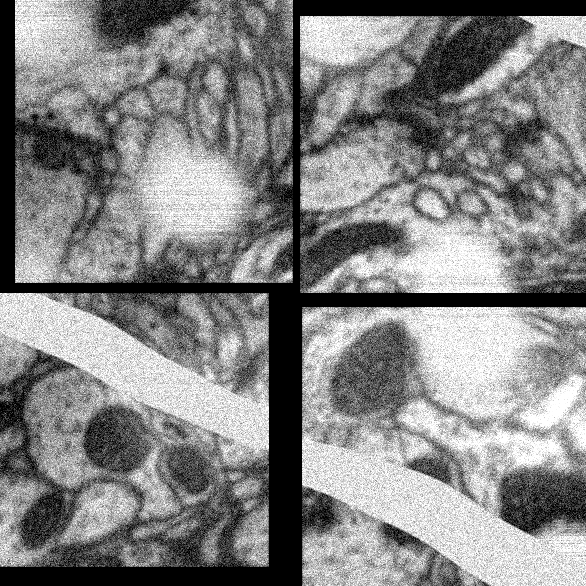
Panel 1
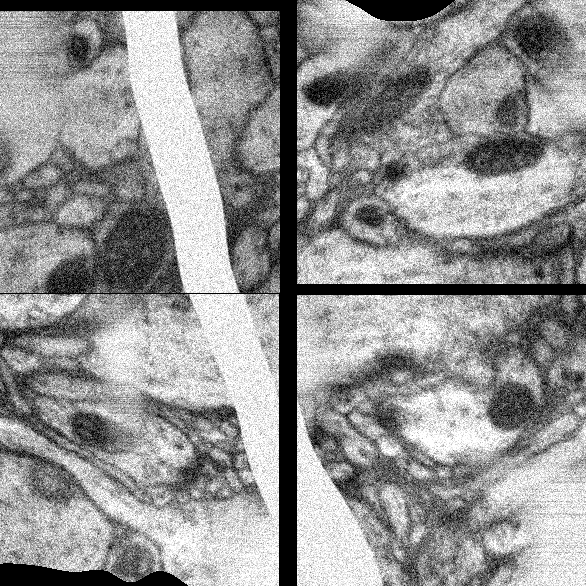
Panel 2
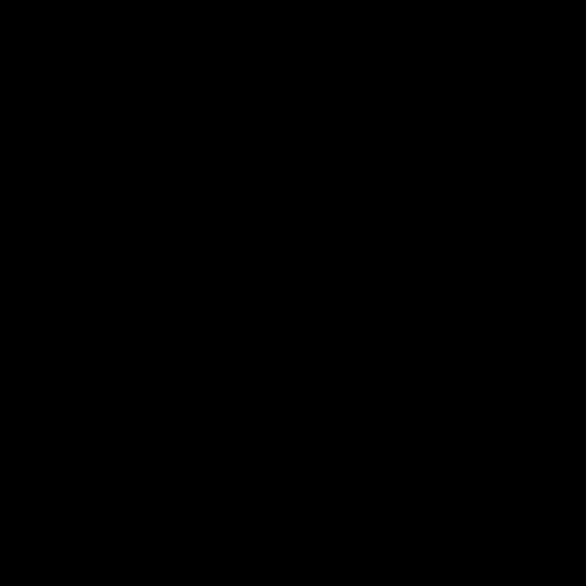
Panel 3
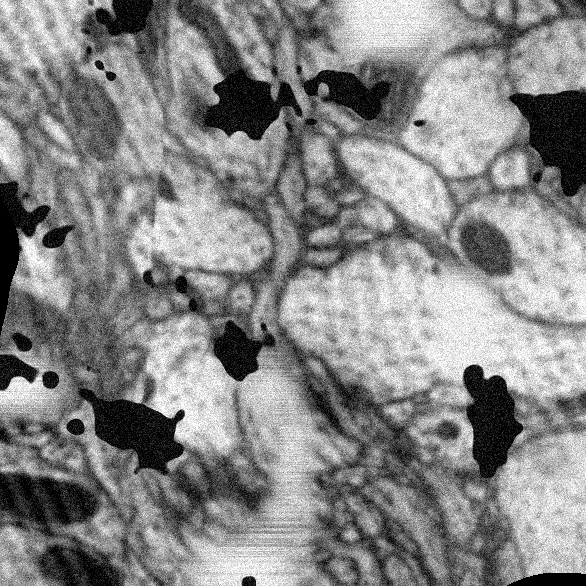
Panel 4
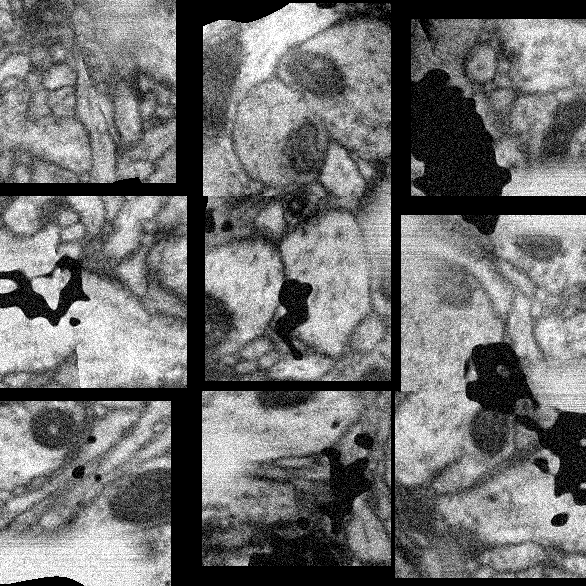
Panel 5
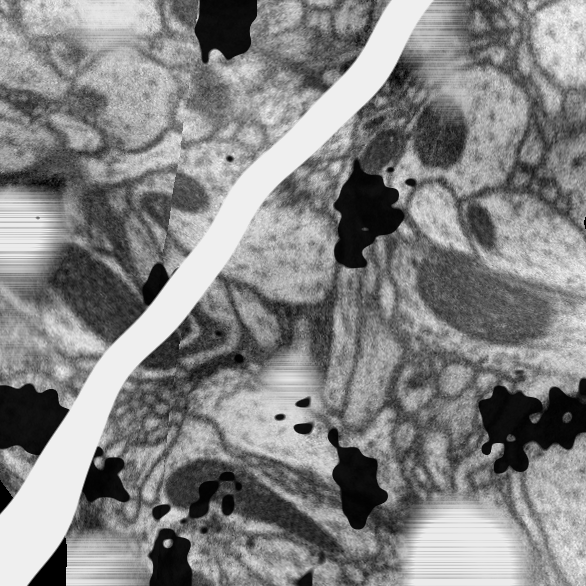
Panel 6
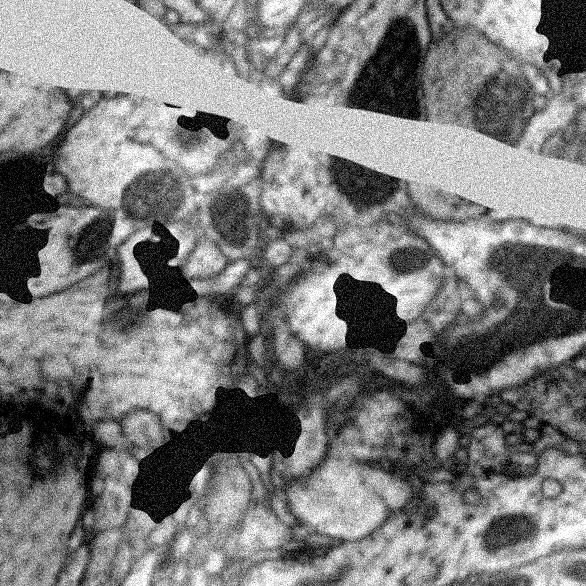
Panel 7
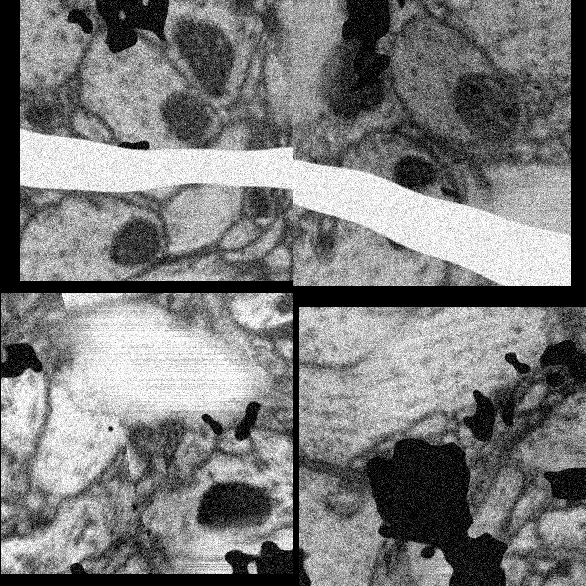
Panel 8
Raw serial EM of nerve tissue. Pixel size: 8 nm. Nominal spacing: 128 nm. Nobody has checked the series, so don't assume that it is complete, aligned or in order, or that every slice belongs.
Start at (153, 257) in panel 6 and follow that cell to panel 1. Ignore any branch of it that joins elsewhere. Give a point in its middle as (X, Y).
(416, 46)

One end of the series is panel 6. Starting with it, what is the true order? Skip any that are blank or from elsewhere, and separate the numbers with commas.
6, 1, 7, 8, 4, 5, 2

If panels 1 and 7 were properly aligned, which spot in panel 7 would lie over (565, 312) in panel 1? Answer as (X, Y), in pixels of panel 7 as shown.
(528, 27)

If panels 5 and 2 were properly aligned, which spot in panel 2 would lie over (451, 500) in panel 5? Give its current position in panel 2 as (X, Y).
(10, 333)

